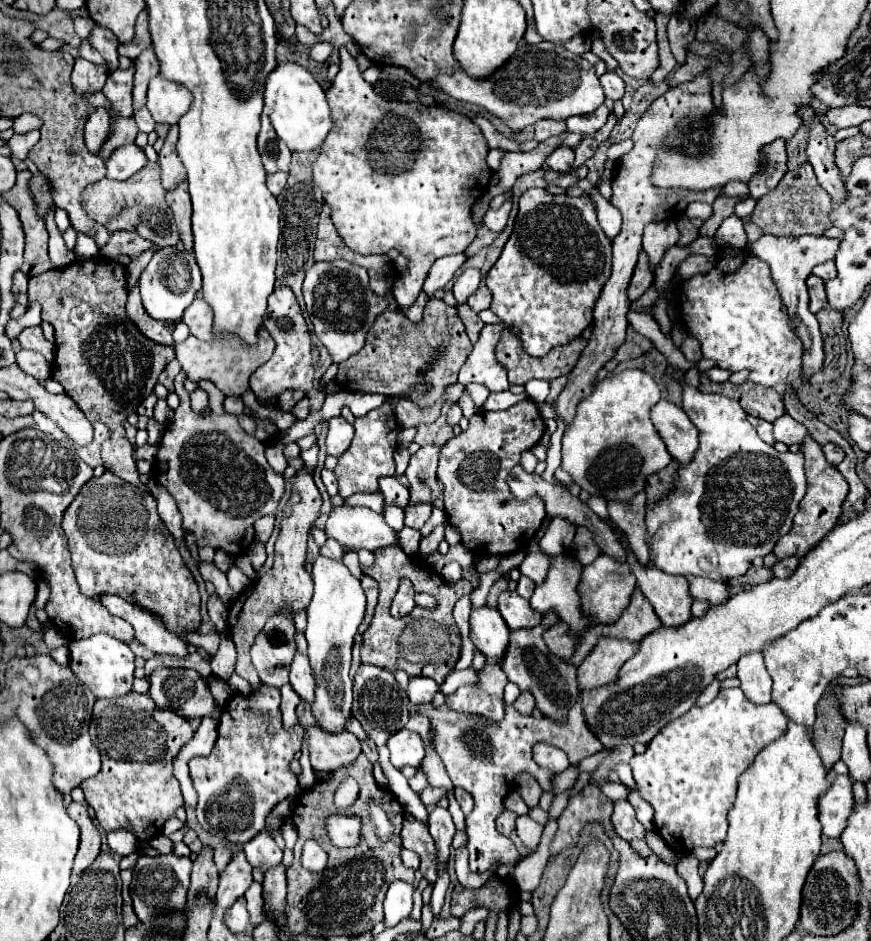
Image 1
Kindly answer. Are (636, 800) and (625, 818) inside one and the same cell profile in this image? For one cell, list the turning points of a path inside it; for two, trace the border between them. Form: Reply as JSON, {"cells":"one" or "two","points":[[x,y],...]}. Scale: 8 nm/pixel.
{"cells":"two","points":[[627,801],[632,805],[633,811],[635,811],[636,813],[636,818],[649,831]]}

